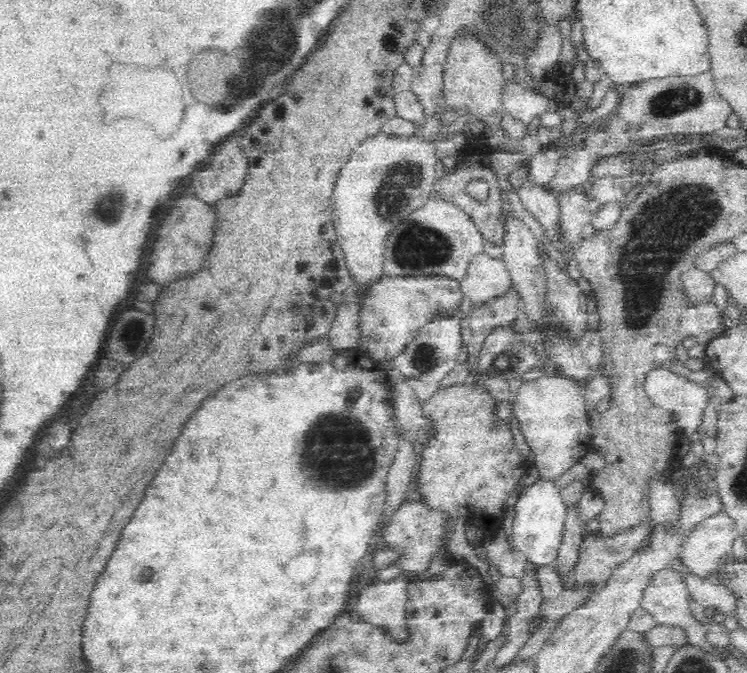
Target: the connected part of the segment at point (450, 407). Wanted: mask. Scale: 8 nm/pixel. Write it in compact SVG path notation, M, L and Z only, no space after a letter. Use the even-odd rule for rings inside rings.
M463 383L436 388L428 400L421 402L424 417L436 426L433 439L418 449L417 488L412 495L423 497L430 508L447 512L454 525L459 510L467 508L474 518L470 523L478 524L489 535L502 525L503 506L524 475L524 458L514 447L508 422L496 416L498 400L484 384L464 386Z

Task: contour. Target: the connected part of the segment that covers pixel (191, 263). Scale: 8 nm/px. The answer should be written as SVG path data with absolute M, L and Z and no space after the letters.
M188 192L174 200L166 216L160 218L160 228L156 230L156 238L148 256L148 278L158 284L168 284L200 270L214 240L216 218L214 205L194 198Z

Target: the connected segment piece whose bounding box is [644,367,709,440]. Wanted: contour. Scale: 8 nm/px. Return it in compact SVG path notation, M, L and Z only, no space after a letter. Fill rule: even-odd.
M662 367L650 370L646 374L644 378L644 392L655 406L660 406L660 409L668 410L670 414L674 414L676 425L681 431L680 436L692 440L697 432L701 431L700 425L709 403L709 391L706 390L705 384L688 380L686 372L676 373Z

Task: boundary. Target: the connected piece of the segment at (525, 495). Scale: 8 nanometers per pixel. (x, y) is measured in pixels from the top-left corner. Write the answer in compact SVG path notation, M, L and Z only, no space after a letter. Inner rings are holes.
M539 478L533 484L527 486L526 490L518 496L517 502L514 504L514 521L512 522L512 540L514 547L524 556L528 561L540 566L553 566L558 554L558 548L562 542L563 526L566 522L566 503L564 503L561 489L554 484L552 478Z

